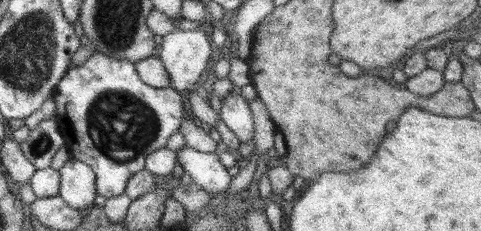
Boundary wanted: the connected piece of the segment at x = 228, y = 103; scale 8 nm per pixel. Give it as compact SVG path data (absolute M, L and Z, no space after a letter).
M228 94L222 98L219 118L236 134L236 137L246 143L254 137L254 118L249 103L241 95Z

